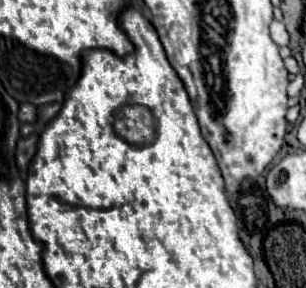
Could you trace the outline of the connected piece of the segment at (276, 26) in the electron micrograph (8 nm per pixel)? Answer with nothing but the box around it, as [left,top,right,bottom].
[270,21,290,47]

